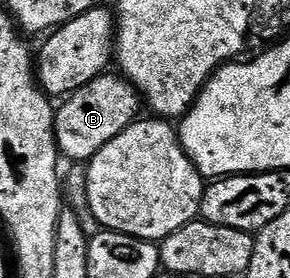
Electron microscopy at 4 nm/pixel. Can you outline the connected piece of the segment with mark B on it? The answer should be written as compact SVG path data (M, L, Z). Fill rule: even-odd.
M104 75L93 79L76 93L70 94L55 111L55 141L60 154L71 163L86 163L125 131L140 116L139 90L122 75Z

